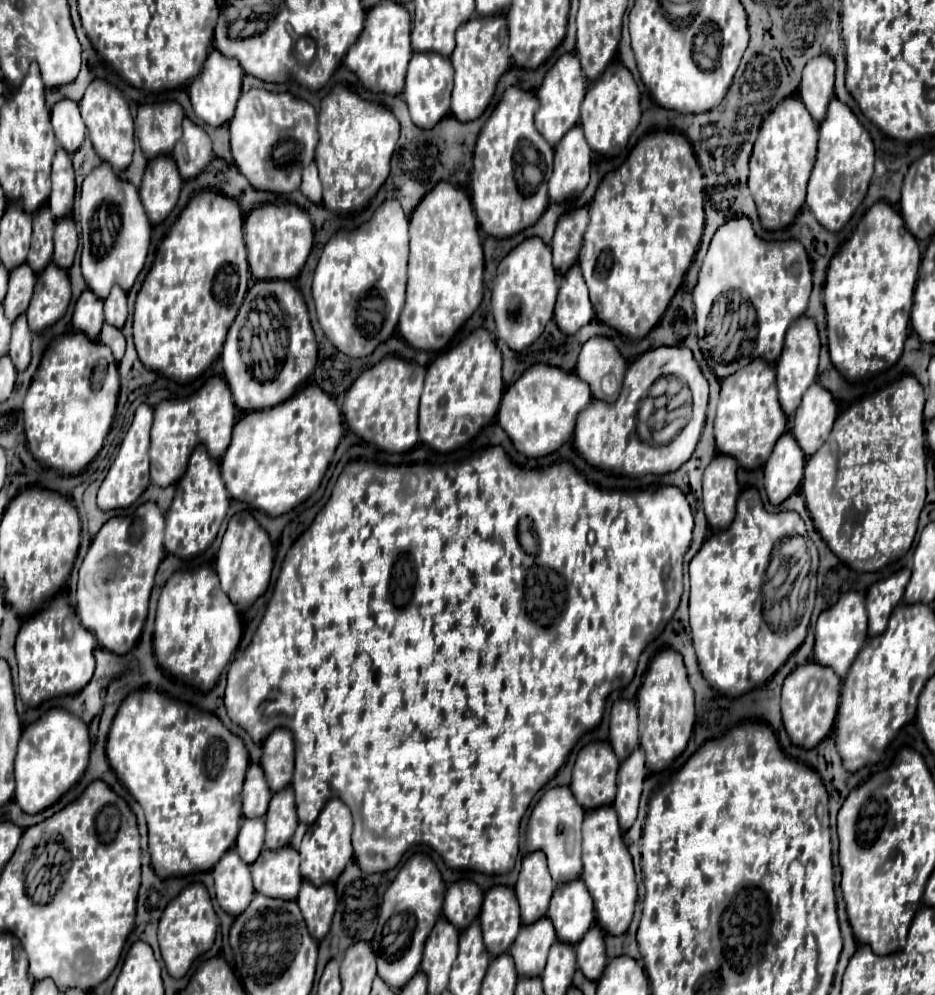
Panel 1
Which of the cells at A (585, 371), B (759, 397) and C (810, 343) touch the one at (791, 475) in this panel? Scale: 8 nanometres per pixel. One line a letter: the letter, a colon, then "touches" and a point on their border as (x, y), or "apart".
A: apart
B: touches (773, 447)
C: apart

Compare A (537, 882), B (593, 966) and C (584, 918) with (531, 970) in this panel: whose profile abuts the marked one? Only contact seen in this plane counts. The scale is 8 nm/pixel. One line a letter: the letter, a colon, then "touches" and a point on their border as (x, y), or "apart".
A: touches (534, 922)
B: apart
C: touches (552, 926)

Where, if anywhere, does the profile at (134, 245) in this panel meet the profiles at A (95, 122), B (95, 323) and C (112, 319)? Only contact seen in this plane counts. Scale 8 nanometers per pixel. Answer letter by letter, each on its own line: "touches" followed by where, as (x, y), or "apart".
A: touches (111, 167)
B: touches (94, 294)
C: touches (111, 289)

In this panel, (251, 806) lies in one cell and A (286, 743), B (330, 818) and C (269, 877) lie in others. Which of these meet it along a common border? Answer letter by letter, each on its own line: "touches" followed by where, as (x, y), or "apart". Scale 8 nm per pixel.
A: touches (265, 778)
B: apart
C: apart

